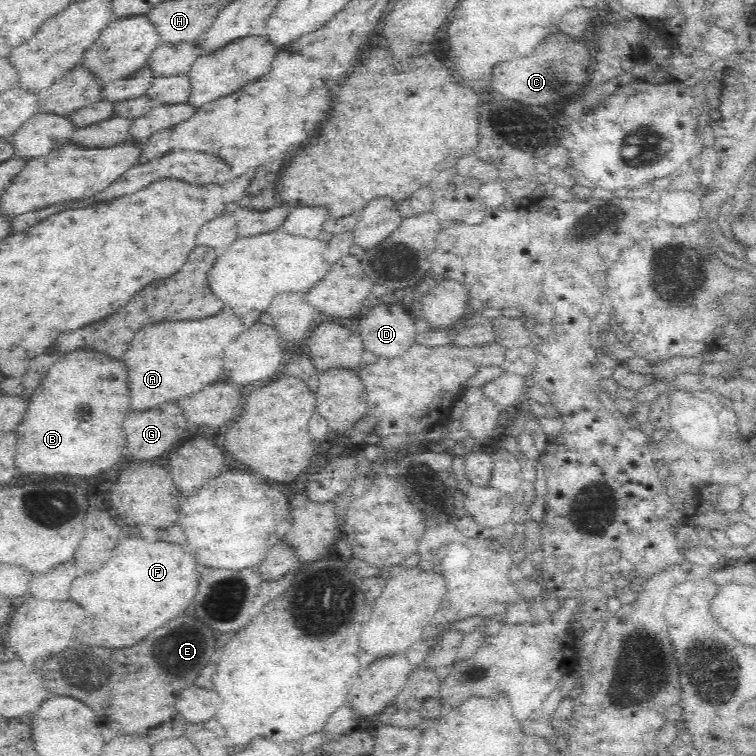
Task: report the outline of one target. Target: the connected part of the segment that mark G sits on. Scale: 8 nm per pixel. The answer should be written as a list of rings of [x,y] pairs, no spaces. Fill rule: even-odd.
[[[162,404],[150,412],[130,412],[124,420],[130,454],[138,460],[154,460],[186,436],[188,422],[176,404]]]

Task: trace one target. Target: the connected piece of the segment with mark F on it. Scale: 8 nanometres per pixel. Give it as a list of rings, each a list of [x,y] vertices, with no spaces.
[[[126,538],[116,544],[112,560],[104,568],[72,582],[70,598],[82,604],[88,614],[84,628],[80,628],[80,640],[86,646],[102,648],[134,646],[152,630],[182,614],[192,604],[196,588],[198,572],[194,556],[180,544]]]

